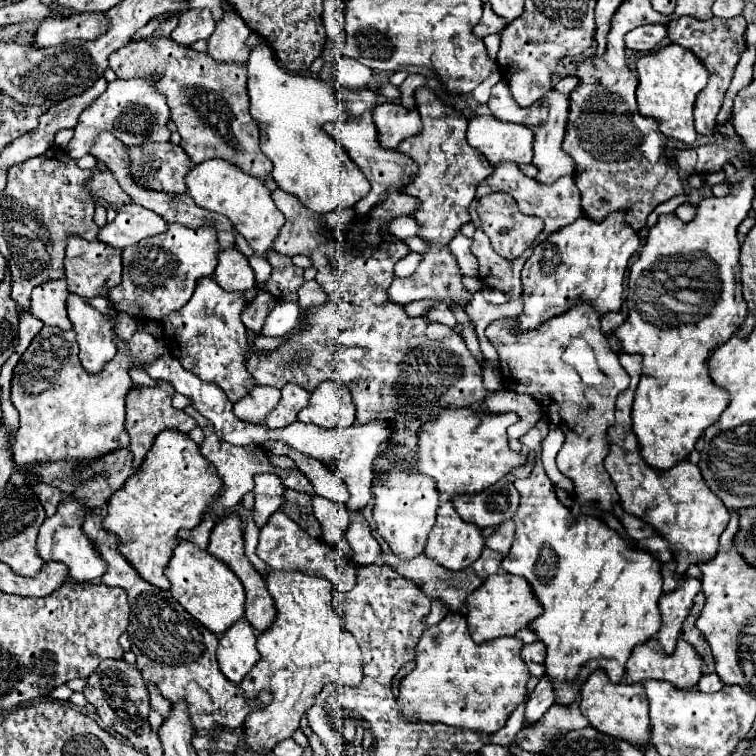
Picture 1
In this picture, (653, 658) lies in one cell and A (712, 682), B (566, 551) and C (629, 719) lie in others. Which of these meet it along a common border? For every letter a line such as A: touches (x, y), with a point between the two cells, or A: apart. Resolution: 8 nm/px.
A: touches (698, 680)
B: touches (636, 646)
C: touches (635, 683)

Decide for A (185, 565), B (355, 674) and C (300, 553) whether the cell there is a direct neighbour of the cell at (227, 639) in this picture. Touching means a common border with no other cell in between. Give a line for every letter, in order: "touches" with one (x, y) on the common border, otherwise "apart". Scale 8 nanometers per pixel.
A: touches (230, 626)
B: touches (256, 662)
C: apart

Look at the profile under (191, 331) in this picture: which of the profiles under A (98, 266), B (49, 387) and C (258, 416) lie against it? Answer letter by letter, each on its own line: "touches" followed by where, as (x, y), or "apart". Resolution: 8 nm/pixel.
A: apart
B: touches (164, 343)
C: touches (244, 394)

